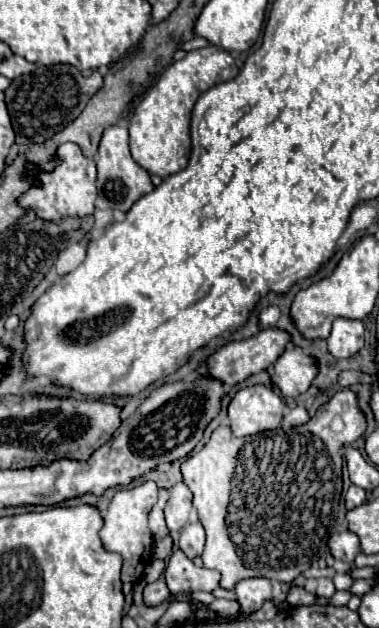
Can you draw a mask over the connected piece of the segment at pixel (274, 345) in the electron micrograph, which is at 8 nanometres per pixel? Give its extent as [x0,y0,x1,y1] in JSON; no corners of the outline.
[206,328,290,386]

